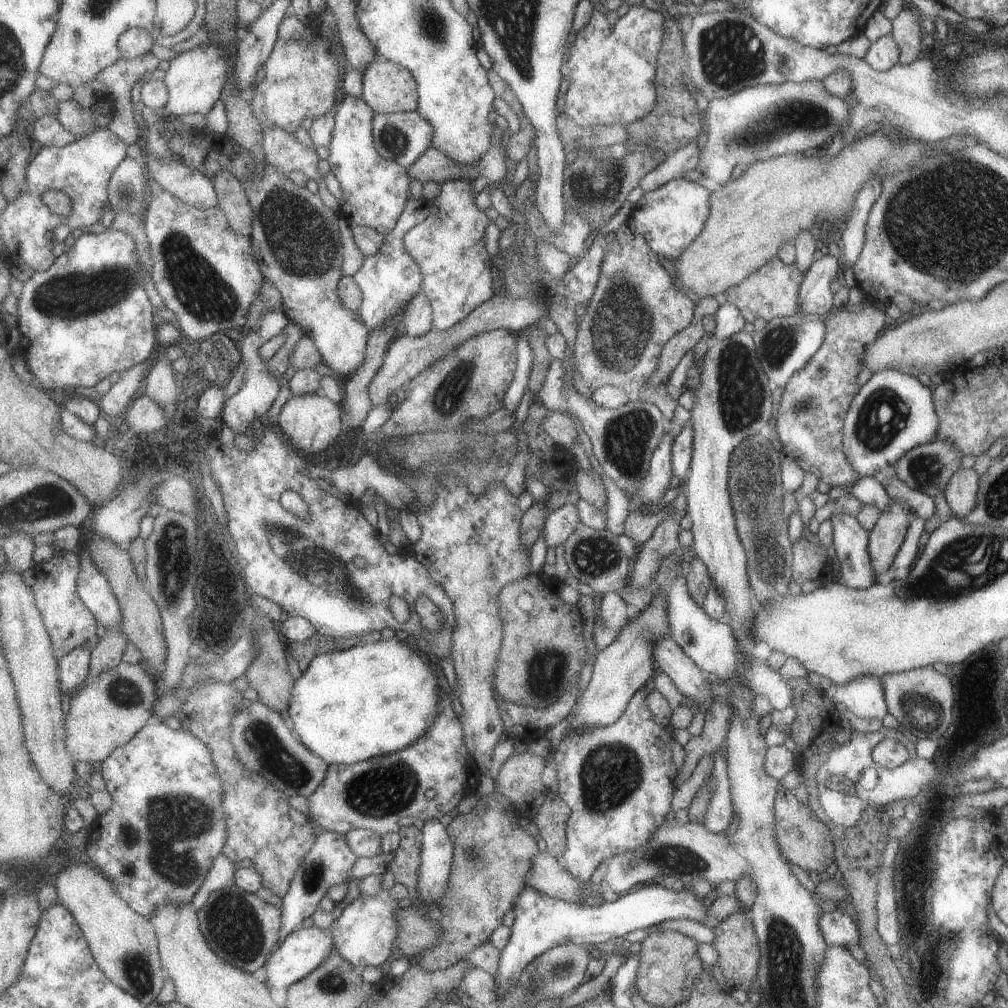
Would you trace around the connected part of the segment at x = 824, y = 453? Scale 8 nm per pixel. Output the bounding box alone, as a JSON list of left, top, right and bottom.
[774,303,889,488]

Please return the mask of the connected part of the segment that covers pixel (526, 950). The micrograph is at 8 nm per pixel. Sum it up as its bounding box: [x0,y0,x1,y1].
[495,884,706,992]

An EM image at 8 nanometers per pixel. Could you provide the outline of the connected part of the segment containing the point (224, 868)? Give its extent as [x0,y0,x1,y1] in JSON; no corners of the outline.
[192,852,236,911]

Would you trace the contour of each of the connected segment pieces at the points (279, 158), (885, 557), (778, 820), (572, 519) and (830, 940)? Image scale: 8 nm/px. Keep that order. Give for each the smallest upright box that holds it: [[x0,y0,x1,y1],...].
[[264,127,321,180],[868,500,913,578],[773,787,834,872],[543,503,580,550],[819,910,859,946]]

